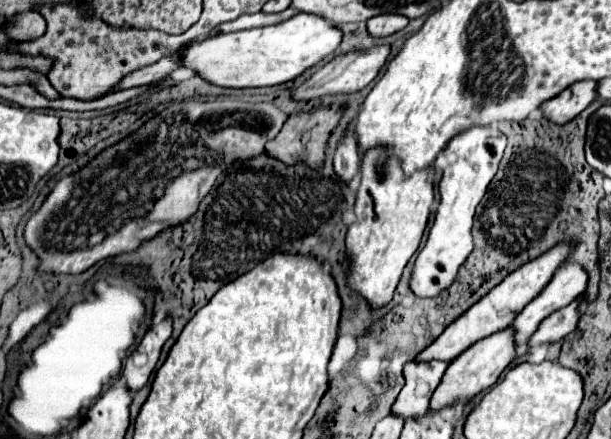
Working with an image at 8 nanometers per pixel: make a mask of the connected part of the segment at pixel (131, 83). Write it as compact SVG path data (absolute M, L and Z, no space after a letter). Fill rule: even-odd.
M164 55L160 57L156 63L152 65L146 65L142 69L136 69L132 73L128 73L112 91L108 93L116 93L116 91L124 91L124 89L130 89L130 87L142 87L142 85L150 85L162 77L166 77L170 71L178 69L178 55Z

